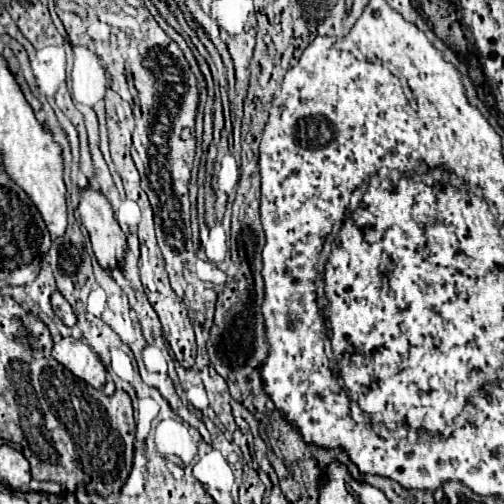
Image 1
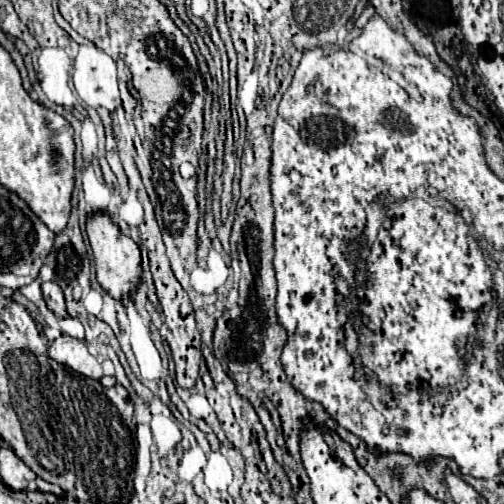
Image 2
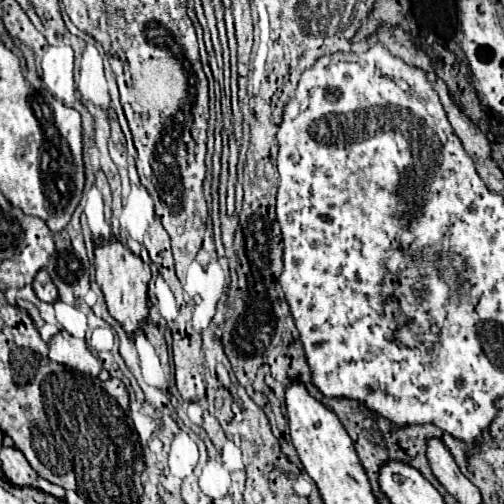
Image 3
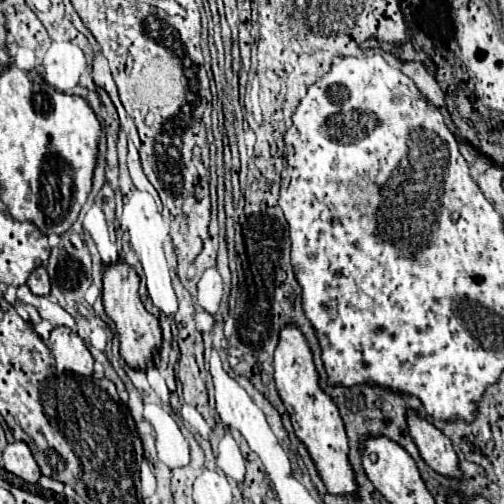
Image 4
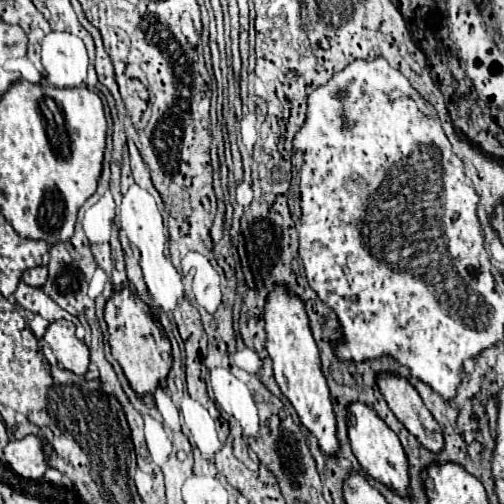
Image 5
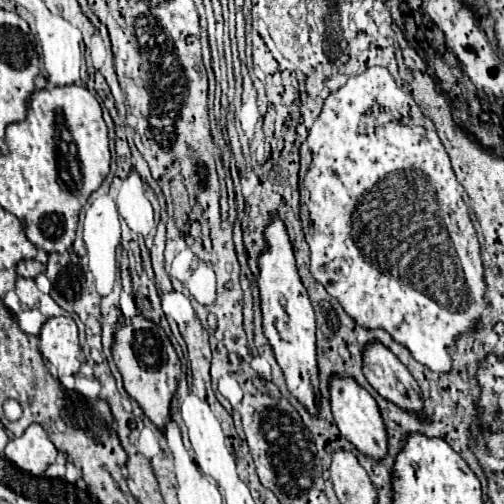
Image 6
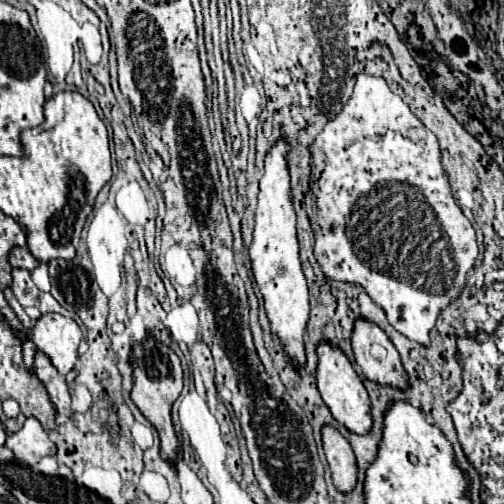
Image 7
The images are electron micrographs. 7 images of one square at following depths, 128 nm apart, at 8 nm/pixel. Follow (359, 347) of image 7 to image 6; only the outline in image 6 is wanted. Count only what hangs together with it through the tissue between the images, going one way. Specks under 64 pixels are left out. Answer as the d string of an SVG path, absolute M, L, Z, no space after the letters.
M380 342L368 344L362 356L362 372L370 386L396 406L422 416L422 392L408 368Z

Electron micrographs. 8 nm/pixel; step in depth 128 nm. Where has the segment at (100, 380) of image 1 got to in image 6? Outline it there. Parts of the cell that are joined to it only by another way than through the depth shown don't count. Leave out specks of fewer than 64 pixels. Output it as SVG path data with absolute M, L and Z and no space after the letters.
M70 316L48 318L40 328L40 352L58 374L76 374L80 370L78 328Z

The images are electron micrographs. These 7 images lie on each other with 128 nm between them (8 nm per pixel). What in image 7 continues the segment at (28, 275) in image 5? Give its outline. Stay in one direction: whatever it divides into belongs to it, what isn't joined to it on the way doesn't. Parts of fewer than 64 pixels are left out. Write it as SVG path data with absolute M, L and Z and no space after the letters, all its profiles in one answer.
M12 248L12 252L8 254L8 260L10 260L12 268L34 270L38 266L38 260L28 252L28 248Z

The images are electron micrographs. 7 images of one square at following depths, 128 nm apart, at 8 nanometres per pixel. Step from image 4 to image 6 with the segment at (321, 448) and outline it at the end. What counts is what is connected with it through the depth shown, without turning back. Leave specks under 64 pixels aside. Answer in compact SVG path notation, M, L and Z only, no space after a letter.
M272 216L264 228L266 250L258 256L258 288L262 298L264 334L274 348L276 360L284 372L288 390L306 406L310 414L318 414L318 364L316 364L316 326L314 310L308 300L306 288L298 276L294 248L284 228L284 220Z

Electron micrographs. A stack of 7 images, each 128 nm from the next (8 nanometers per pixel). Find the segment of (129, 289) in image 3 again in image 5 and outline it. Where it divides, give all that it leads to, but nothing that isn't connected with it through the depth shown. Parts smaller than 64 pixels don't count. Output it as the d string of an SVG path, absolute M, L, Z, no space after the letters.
M124 286L120 292L116 292L108 304L106 304L106 324L108 324L108 342L112 348L112 356L122 366L122 372L126 374L132 390L136 396L148 396L154 394L162 382L166 380L170 368L172 368L172 348L170 340L164 334L162 324L152 316L150 308L134 294L130 294L128 286Z

